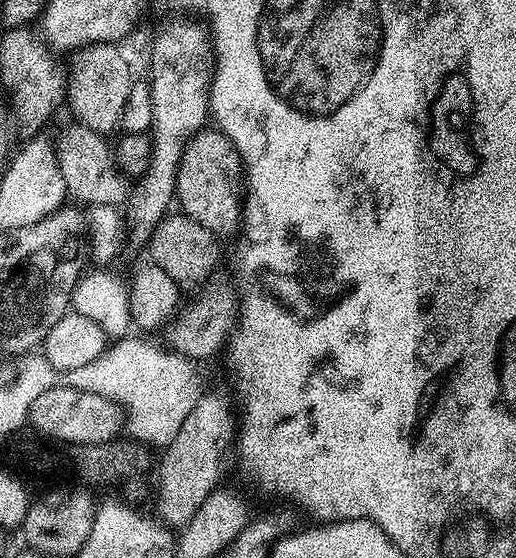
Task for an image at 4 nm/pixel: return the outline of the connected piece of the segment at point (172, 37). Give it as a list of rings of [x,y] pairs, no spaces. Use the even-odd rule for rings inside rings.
[[[171,19],[175,21],[167,21],[155,33],[155,38],[151,41],[151,77],[149,76],[149,84],[151,86],[151,98],[153,99],[153,119],[151,120],[150,139],[151,139],[151,158],[147,164],[147,170],[143,172],[142,177],[134,182],[133,188],[130,190],[129,196],[125,202],[125,220],[129,226],[129,237],[133,242],[146,242],[150,238],[151,233],[159,226],[159,222],[163,220],[165,214],[172,208],[175,196],[175,180],[177,179],[177,171],[179,170],[179,160],[183,154],[183,149],[187,146],[187,138],[192,137],[194,133],[204,128],[209,121],[209,106],[211,103],[211,77],[215,73],[215,50],[211,43],[211,35],[206,24],[198,25],[195,21],[179,21],[183,19]]]

